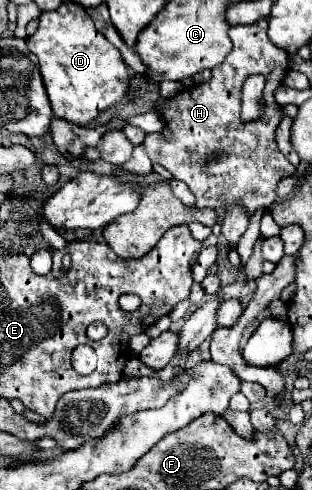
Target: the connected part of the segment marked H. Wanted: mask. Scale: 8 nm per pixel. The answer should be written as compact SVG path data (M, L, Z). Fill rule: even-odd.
M258 20L258 24L250 26L232 26L230 40L234 48L222 64L212 68L212 78L164 102L160 114L172 130L172 140L164 140L162 134L148 134L144 140L150 160L162 164L176 180L186 182L196 196L198 208L218 210L242 204L252 216L258 208L270 208L276 202L276 186L282 178L296 174L296 168L284 158L274 140L282 112L272 94L288 70L288 54L270 44L266 30L266 20ZM252 74L266 76L264 114L258 120L242 122L242 84ZM214 154L218 154L216 162L202 166L202 156Z

